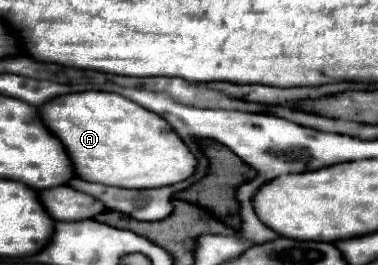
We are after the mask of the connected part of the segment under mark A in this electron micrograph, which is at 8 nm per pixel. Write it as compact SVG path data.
M84 91L52 99L40 113L52 133L72 155L76 175L88 181L114 181L114 187L154 189L186 181L196 173L198 161L178 133L160 115L134 101L104 91Z

